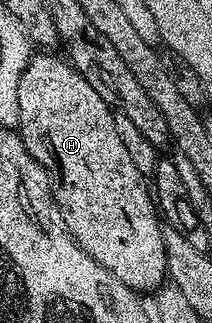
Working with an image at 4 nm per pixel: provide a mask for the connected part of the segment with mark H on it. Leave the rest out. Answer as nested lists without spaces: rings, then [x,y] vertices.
[[[52,55],[40,56],[44,57],[33,56],[20,76],[18,132],[30,155],[41,169],[48,172],[55,212],[66,232],[83,247],[86,255],[106,267],[106,271],[110,271],[110,275],[117,277],[127,289],[155,291],[165,284],[168,271],[162,243],[162,221],[149,182],[134,167],[126,151],[125,137],[118,135],[113,106],[106,100],[105,94],[83,73],[73,69],[71,64],[48,57]]]

